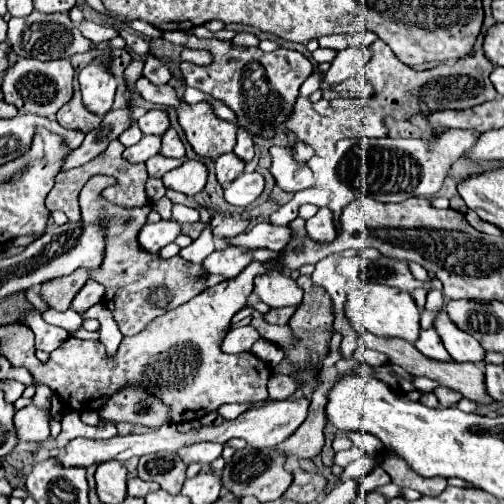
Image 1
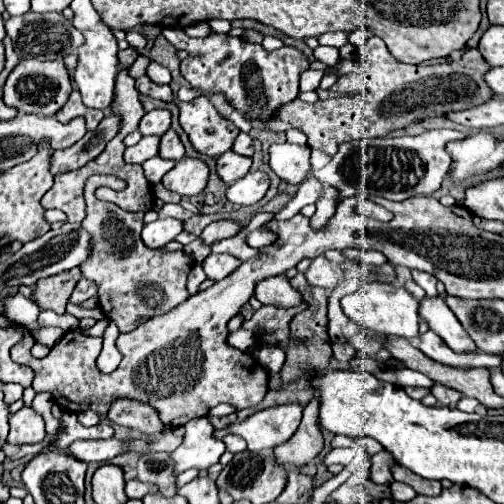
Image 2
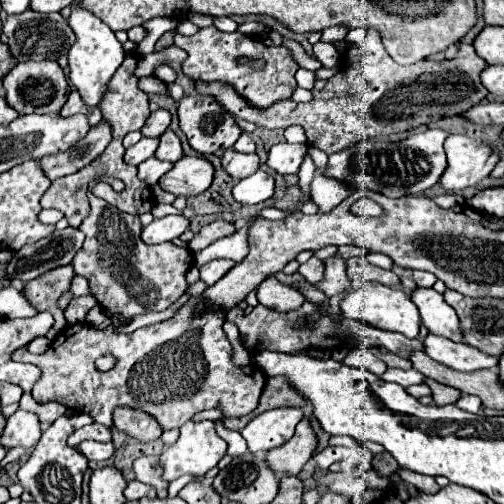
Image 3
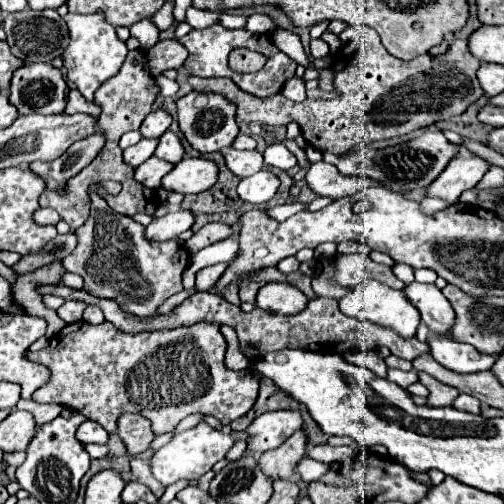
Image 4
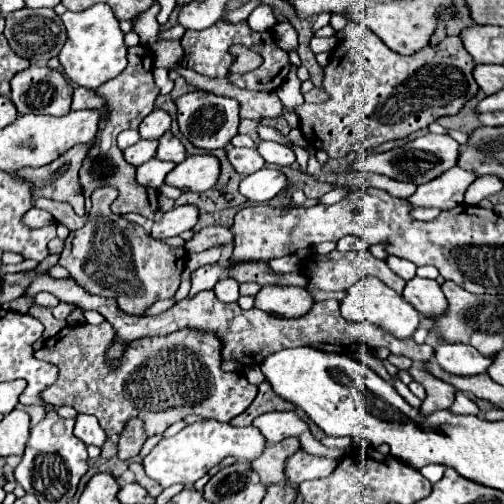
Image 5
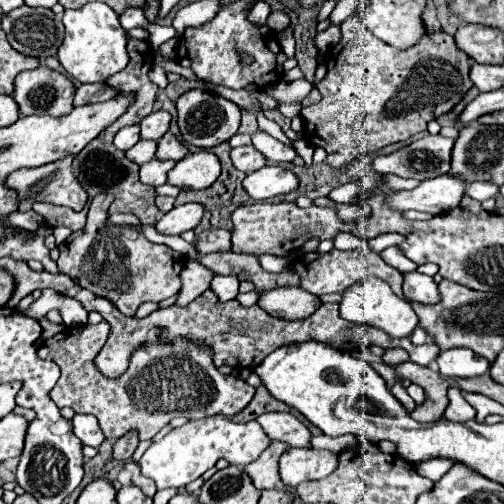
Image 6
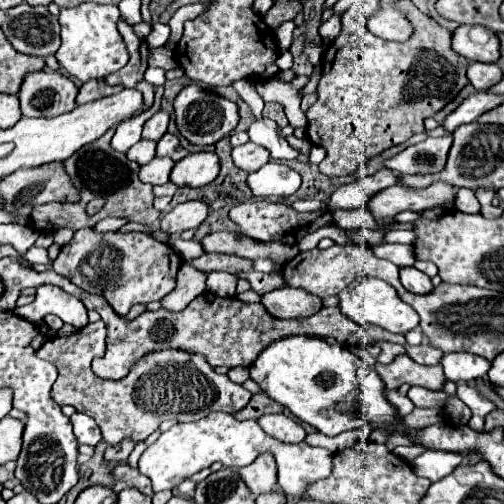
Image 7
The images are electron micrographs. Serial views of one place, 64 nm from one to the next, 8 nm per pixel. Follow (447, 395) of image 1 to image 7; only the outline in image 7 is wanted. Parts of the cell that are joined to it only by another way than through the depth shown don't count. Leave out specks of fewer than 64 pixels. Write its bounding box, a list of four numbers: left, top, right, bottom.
[375,356,446,390]

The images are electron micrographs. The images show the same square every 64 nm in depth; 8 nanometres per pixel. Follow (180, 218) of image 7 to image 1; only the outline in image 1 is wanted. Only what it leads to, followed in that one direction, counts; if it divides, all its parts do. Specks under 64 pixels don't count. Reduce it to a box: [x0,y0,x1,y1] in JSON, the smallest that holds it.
[138,220,180,252]

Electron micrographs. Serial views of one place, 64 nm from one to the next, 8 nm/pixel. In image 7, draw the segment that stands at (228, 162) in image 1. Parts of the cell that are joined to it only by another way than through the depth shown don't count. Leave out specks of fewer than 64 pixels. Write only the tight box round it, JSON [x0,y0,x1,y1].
[232,142,270,174]

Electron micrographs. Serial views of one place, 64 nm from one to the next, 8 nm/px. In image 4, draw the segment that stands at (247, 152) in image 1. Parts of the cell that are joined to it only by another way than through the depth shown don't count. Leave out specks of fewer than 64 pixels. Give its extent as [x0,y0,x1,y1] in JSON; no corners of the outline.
[232,134,256,150]

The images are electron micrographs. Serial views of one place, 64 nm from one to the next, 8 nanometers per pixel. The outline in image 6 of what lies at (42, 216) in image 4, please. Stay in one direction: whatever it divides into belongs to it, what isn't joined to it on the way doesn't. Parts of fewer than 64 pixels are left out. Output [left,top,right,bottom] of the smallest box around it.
[8,210,44,232]

